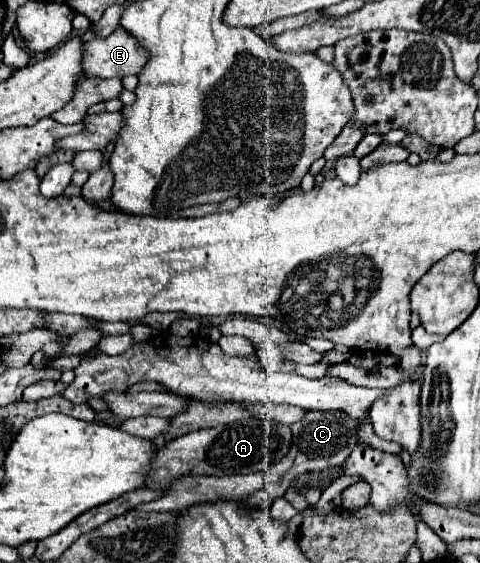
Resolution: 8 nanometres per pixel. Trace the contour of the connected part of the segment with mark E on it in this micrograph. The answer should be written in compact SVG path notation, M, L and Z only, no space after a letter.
M117 28L107 38L85 44L83 68L89 76L99 78L137 76L149 62L149 56L151 54L125 28Z

